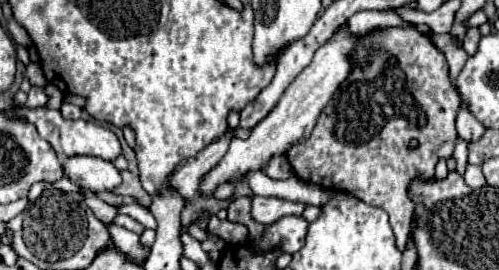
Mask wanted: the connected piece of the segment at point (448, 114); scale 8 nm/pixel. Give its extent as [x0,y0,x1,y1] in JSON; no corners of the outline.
[286,27,460,251]

